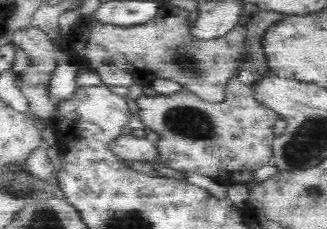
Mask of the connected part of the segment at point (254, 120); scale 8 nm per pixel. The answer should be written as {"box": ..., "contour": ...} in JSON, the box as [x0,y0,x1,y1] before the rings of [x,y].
{"box":[135,76,279,184],"contour":[[[236,76],[226,82],[224,100],[204,100],[182,89],[172,94],[143,94],[135,101],[143,124],[160,136],[158,163],[163,166],[212,177],[219,183],[247,184],[253,170],[268,164],[273,157],[273,128],[279,118],[258,104],[250,86]]]}

